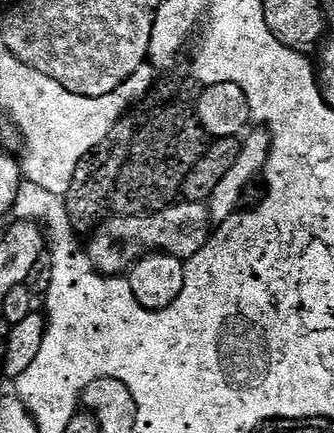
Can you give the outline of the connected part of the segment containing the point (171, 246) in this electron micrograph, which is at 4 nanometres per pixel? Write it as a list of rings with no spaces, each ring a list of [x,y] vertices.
[[[181,200],[149,217],[109,216],[91,234],[88,242],[92,242],[86,245],[86,252],[99,273],[104,273],[107,277],[119,277],[127,274],[133,265],[137,265],[150,253],[169,253],[179,261],[189,261],[198,255],[198,251],[202,251],[202,247],[206,247],[213,232],[214,222],[208,213],[207,204]]]

